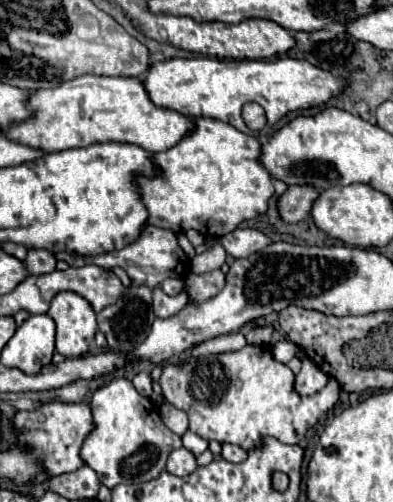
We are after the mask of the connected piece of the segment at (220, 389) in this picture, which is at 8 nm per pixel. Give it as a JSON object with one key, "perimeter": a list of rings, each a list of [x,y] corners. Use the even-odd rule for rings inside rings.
{"perimeter":[[[245,345],[241,351],[235,353],[211,355],[207,357],[207,363],[205,357],[187,357],[177,363],[167,363],[163,367],[159,385],[163,389],[163,397],[171,405],[187,413],[189,431],[201,435],[207,441],[217,439],[219,443],[235,443],[249,451],[253,447],[259,447],[263,437],[275,437],[281,443],[299,443],[303,435],[319,421],[319,417],[327,413],[339,399],[339,385],[335,379],[329,379],[327,387],[315,393],[313,397],[301,397],[299,393],[295,393],[293,379],[293,371],[285,363],[279,363],[269,347]]]}

